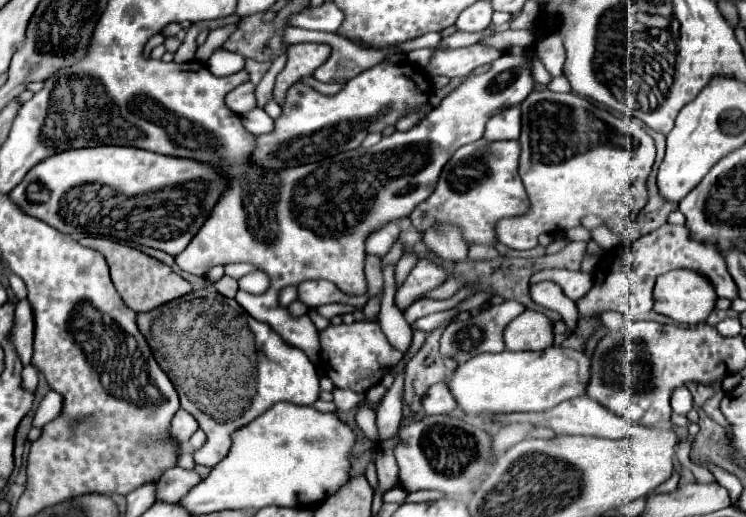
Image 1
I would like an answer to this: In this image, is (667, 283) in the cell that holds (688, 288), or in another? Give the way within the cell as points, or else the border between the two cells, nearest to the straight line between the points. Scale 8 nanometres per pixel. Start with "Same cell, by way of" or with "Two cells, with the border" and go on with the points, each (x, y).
Same cell, by way of (678, 288)

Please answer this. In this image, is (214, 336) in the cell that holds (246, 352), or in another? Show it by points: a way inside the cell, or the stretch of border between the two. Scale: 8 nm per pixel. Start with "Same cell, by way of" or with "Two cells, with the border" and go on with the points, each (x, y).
Same cell, by way of (241, 350)

